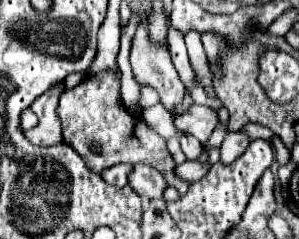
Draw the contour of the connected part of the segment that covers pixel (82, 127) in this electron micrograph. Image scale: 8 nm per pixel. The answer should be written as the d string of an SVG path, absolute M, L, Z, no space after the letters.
M109 71L91 75L85 81L81 81L75 89L63 91L57 107L59 119L63 123L63 141L85 159L87 167L93 173L101 173L103 169L109 169L117 163L141 161L163 173L167 185L175 187L183 197L183 193L187 193L189 189L189 183L175 177L173 173L175 161L167 151L167 141L159 137L155 131L151 131L141 117L131 115L123 107L119 107L117 97L119 97L119 77Z

